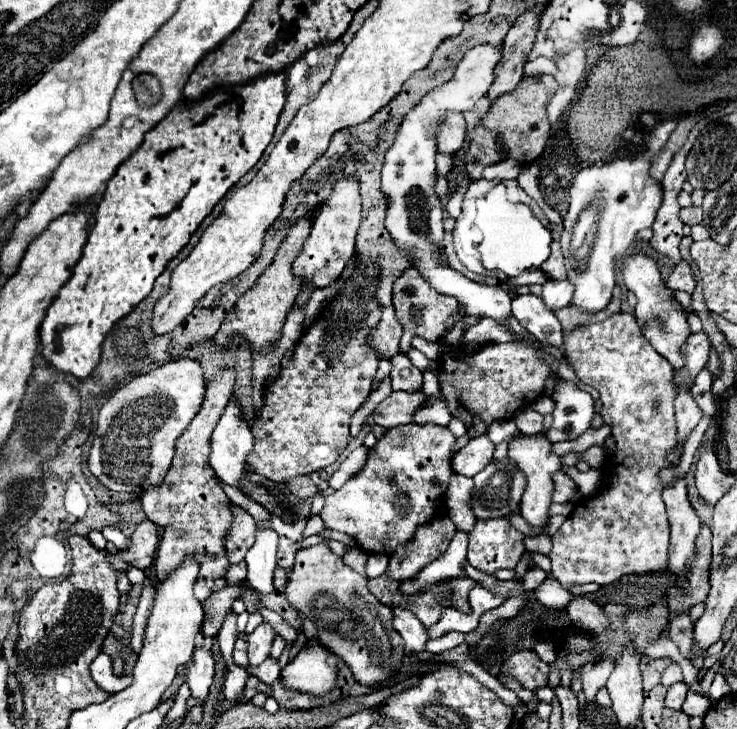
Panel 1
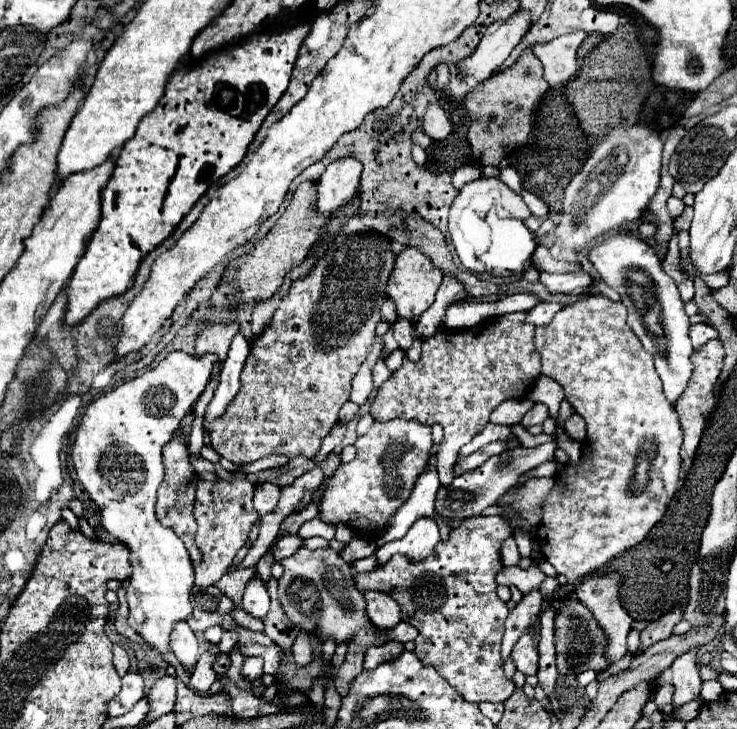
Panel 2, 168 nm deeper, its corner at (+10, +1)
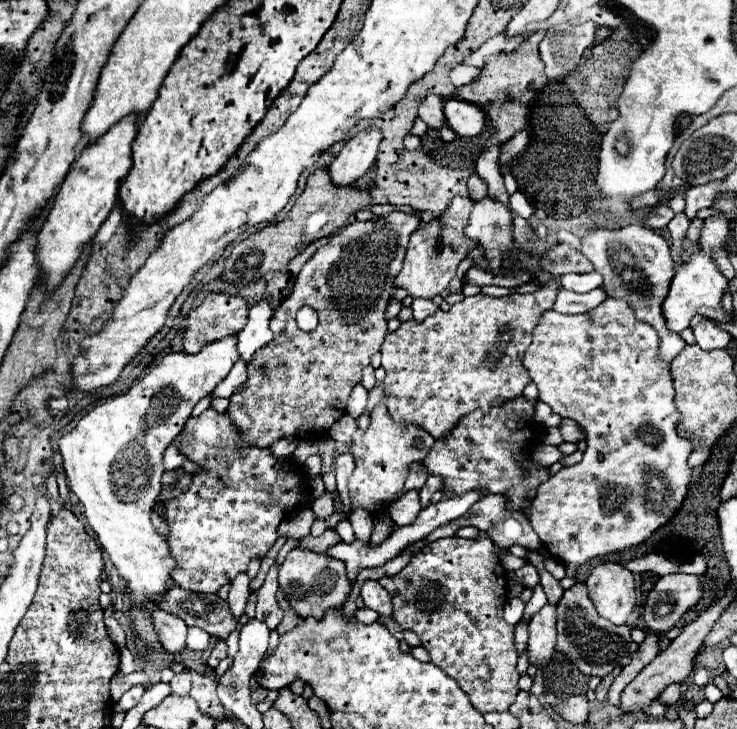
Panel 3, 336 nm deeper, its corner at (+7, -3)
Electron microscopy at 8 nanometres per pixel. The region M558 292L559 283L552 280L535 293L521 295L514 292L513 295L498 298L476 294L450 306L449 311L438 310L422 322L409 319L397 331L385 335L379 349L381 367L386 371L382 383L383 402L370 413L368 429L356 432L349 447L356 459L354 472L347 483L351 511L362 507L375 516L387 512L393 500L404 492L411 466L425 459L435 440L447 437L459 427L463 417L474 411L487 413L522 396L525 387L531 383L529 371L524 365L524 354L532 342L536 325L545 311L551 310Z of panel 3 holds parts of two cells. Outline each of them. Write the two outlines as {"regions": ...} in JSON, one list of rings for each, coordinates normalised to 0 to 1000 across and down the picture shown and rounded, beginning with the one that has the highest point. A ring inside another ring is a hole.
{"regions":[[[[749,384],[726,402],[707,405],[697,401],[676,409],[646,403],[611,420],[609,427],[594,425],[573,442],[555,438],[539,454],[526,455],[514,481],[517,503],[524,509],[518,525],[520,553],[529,573],[543,583],[573,586],[586,601],[597,604],[619,590],[626,575],[643,564],[661,567],[707,545],[712,531],[720,525],[711,501],[711,486],[722,469],[727,446],[739,427],[748,425],[757,401],[758,388]]],[[[516,551],[502,567],[502,584],[497,591],[483,593],[474,613],[483,630],[482,643],[472,657],[476,701],[491,695],[513,708],[525,702],[529,691],[548,675],[548,664],[556,652],[558,639],[573,634],[586,616],[590,602],[573,586],[543,583],[529,573],[525,558]]]]}

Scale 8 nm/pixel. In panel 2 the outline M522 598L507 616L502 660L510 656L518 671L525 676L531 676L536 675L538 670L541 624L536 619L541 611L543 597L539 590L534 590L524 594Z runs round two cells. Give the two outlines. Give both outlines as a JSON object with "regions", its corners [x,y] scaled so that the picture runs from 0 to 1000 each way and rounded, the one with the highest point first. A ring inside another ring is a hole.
{"regions":[[[[731,809],[711,815],[707,824],[699,829],[696,837],[692,837],[685,855],[685,867],[681,881],[681,905],[693,898],[693,892],[707,870],[711,868],[715,859],[729,849],[734,838],[734,813]]],[[[722,852],[693,892],[692,903],[701,919],[712,927],[727,926],[730,919],[733,861],[733,852]]]]}

